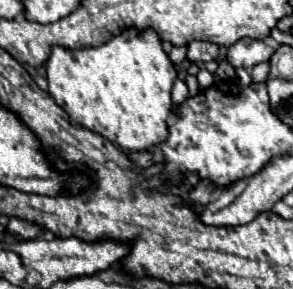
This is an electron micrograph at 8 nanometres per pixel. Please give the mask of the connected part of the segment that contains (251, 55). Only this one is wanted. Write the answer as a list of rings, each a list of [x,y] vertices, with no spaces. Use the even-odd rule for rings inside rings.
[[[239,39],[237,43],[233,43],[227,49],[225,59],[237,69],[243,67],[247,71],[251,71],[257,63],[263,63],[271,57],[271,51],[275,51],[273,47],[269,47],[265,41],[257,41],[257,39]]]

